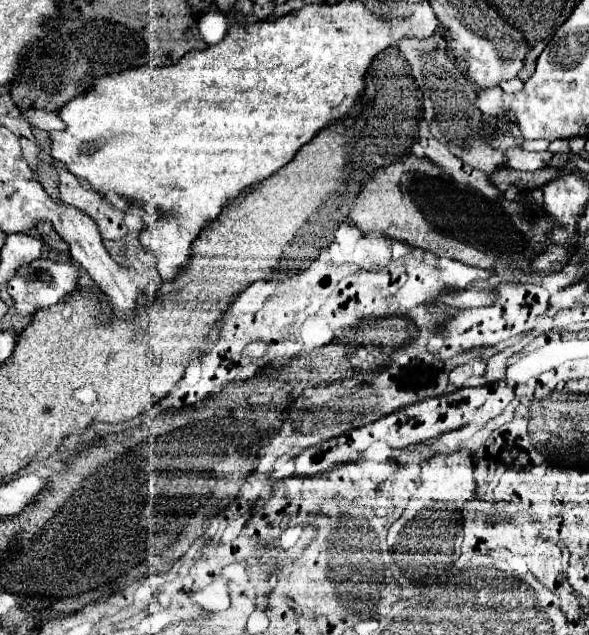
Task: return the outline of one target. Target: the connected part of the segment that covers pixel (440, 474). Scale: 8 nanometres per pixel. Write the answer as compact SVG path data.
M467 451L455 453L435 453L421 461L421 485L417 489L417 505L413 505L413 513L423 513L423 509L437 509L443 513L445 509L457 511L467 499L473 497L475 481L473 481L473 459Z

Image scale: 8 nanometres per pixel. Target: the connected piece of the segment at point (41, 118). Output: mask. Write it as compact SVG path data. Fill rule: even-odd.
M19 111L19 113L33 127L43 129L43 131L53 131L53 129L63 129L65 127L65 123L55 113L47 113L47 111Z

